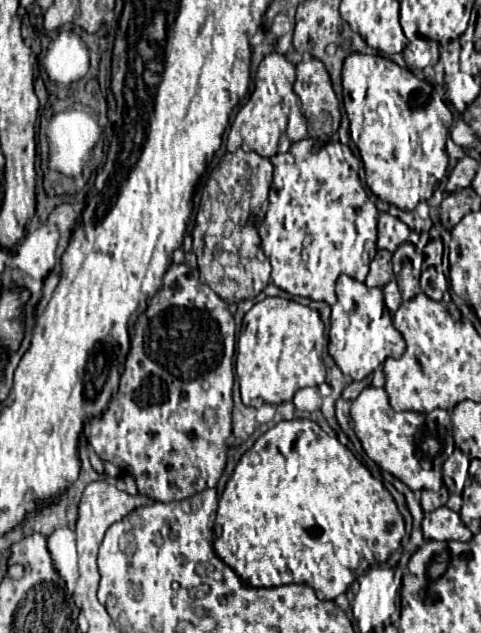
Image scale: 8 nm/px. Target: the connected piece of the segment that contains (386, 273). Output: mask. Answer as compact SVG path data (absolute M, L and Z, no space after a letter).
M379 249L375 259L371 261L369 275L365 279L367 287L383 287L393 279L393 267L391 267L391 253L385 249Z

